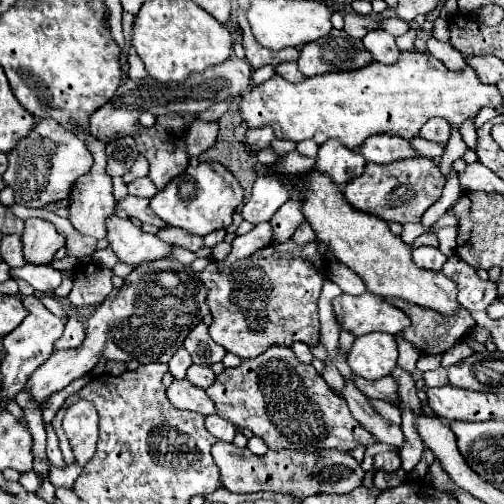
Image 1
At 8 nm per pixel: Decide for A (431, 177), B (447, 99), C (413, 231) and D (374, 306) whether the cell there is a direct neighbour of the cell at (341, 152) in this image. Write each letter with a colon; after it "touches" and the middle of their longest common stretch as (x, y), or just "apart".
A: touches (356, 176)
B: touches (339, 141)
C: apart
D: apart

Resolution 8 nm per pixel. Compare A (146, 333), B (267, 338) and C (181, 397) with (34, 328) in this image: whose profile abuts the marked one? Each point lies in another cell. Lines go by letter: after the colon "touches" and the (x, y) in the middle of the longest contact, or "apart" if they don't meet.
A: touches (36, 368)
B: apart
C: apart

